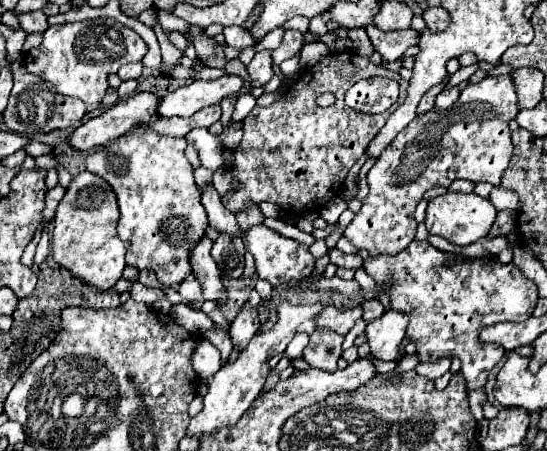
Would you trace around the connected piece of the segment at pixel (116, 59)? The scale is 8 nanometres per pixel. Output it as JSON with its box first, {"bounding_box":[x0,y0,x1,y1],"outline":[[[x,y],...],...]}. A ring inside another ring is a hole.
{"bounding_box":[24,19,146,111],"outline":[[[94,19],[82,23],[50,25],[44,33],[42,45],[26,53],[24,65],[30,73],[52,83],[58,93],[78,97],[86,103],[88,111],[94,111],[100,107],[106,95],[108,89],[106,77],[110,73],[116,73],[128,61],[142,61],[144,53],[146,53],[146,45],[136,31],[122,25],[122,35],[118,35],[118,31],[110,35],[106,27],[98,19]]]}

